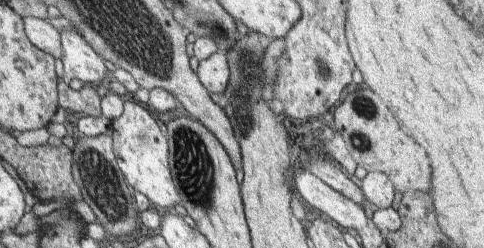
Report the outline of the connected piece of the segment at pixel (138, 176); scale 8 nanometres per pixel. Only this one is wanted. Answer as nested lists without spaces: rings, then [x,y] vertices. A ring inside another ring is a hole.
[[[126,100],[124,112],[111,122],[109,133],[113,138],[118,166],[134,190],[142,192],[151,204],[160,208],[173,209],[176,204],[182,204],[171,175],[168,139],[145,106],[140,106],[136,100]]]

